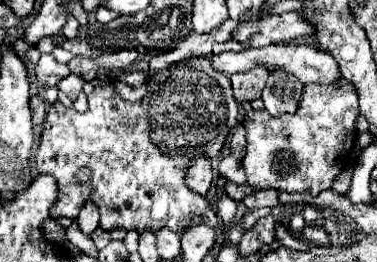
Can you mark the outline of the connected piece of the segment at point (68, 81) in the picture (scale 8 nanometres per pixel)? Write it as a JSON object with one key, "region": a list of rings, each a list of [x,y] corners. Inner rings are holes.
{"region":[[[68,75],[68,77],[64,77],[62,81],[60,81],[60,85],[58,85],[58,89],[62,91],[62,93],[66,93],[72,101],[78,97],[78,93],[82,91],[82,85],[84,85],[84,79],[82,77],[78,77],[78,75]]]}

